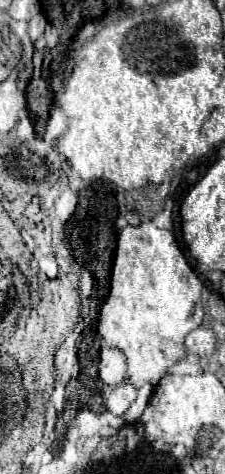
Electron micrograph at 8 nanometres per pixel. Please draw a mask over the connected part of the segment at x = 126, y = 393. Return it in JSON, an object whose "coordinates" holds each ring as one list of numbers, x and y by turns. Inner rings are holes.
{"coordinates":[[121,384,119,388,113,390,113,394,107,400,107,408,113,410,115,414,123,414,127,410,127,406,135,400,137,390,131,384]]}

